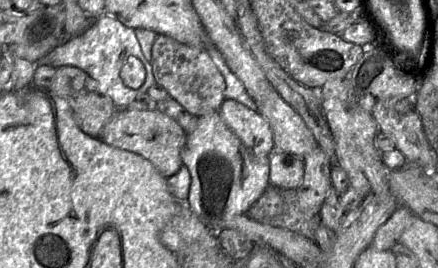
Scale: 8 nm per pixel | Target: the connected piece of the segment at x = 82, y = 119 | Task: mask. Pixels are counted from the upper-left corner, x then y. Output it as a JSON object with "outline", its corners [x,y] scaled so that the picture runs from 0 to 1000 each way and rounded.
{"outline":[[[169,246],[128,254],[110,340],[155,384],[183,485],[212,515],[226,511],[237,466],[269,407],[251,362],[228,343],[221,306],[205,280]]]}

